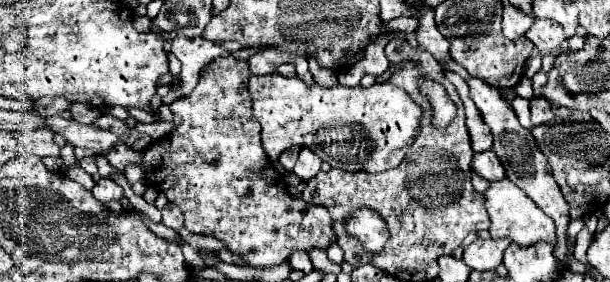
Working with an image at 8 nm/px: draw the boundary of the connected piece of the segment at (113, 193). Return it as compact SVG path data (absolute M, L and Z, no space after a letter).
M100 179L100 181L94 185L92 195L94 195L104 207L108 207L112 201L120 201L120 199L124 197L122 187L116 185L112 179Z

